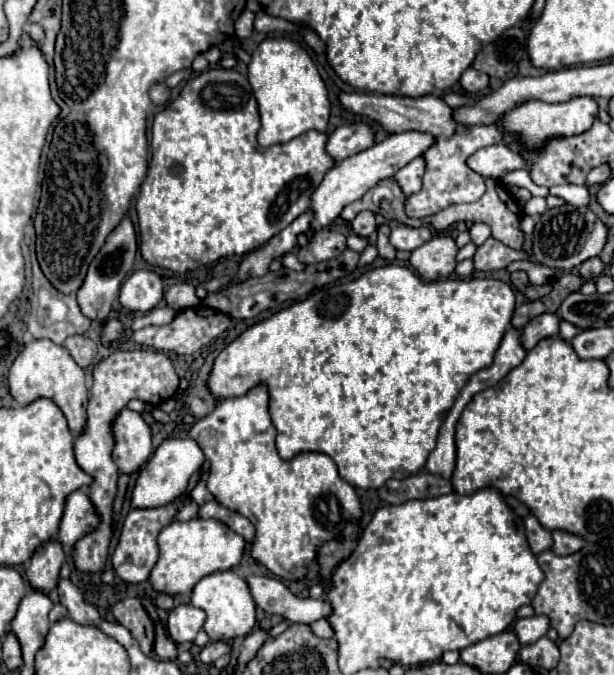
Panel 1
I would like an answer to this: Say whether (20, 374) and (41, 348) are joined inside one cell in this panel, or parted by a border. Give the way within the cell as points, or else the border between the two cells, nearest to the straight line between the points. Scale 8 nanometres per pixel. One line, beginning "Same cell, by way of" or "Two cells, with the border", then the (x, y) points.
Same cell, by way of (29, 361)

